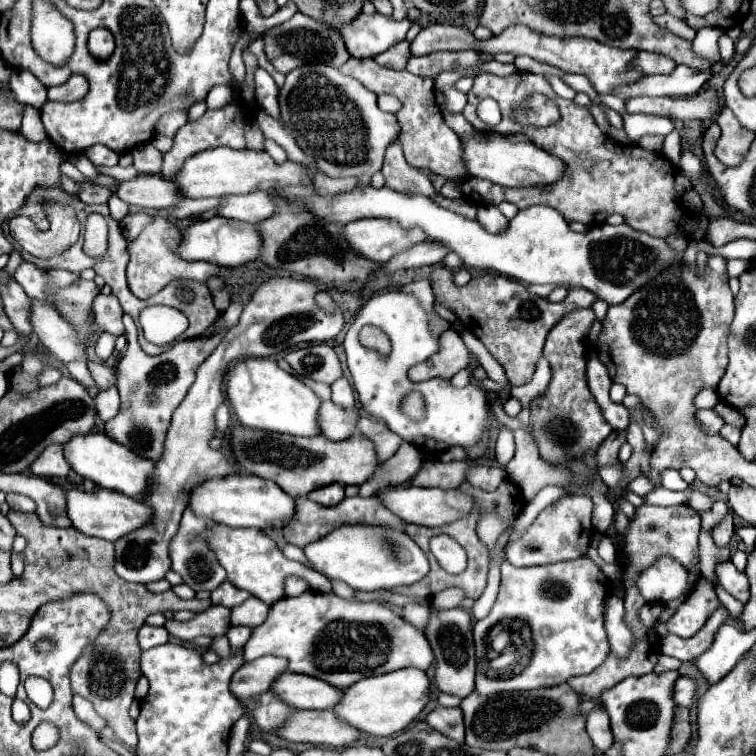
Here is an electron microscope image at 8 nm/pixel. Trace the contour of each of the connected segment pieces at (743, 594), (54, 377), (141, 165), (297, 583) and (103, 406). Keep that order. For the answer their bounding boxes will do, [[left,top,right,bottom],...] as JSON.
[[715,561,749,603],[37,367,62,387],[133,143,161,175],[285,577,309,597],[95,387,119,421]]

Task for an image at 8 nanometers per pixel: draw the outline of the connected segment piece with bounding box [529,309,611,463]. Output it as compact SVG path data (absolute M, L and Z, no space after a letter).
M573 309L567 313L555 327L549 331L545 341L543 355L551 363L551 383L547 391L535 401L535 409L531 409L529 431L537 441L541 459L547 463L571 463L577 461L585 449L597 449L597 445L611 433L599 409L595 405L593 395L589 393L585 379L585 335L595 319L591 309Z

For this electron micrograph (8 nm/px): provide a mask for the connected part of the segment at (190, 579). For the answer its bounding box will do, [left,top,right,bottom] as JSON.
[169,507,227,591]

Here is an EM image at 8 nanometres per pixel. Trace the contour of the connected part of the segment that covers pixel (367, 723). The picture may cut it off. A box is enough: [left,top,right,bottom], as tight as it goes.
[331,669,429,737]

